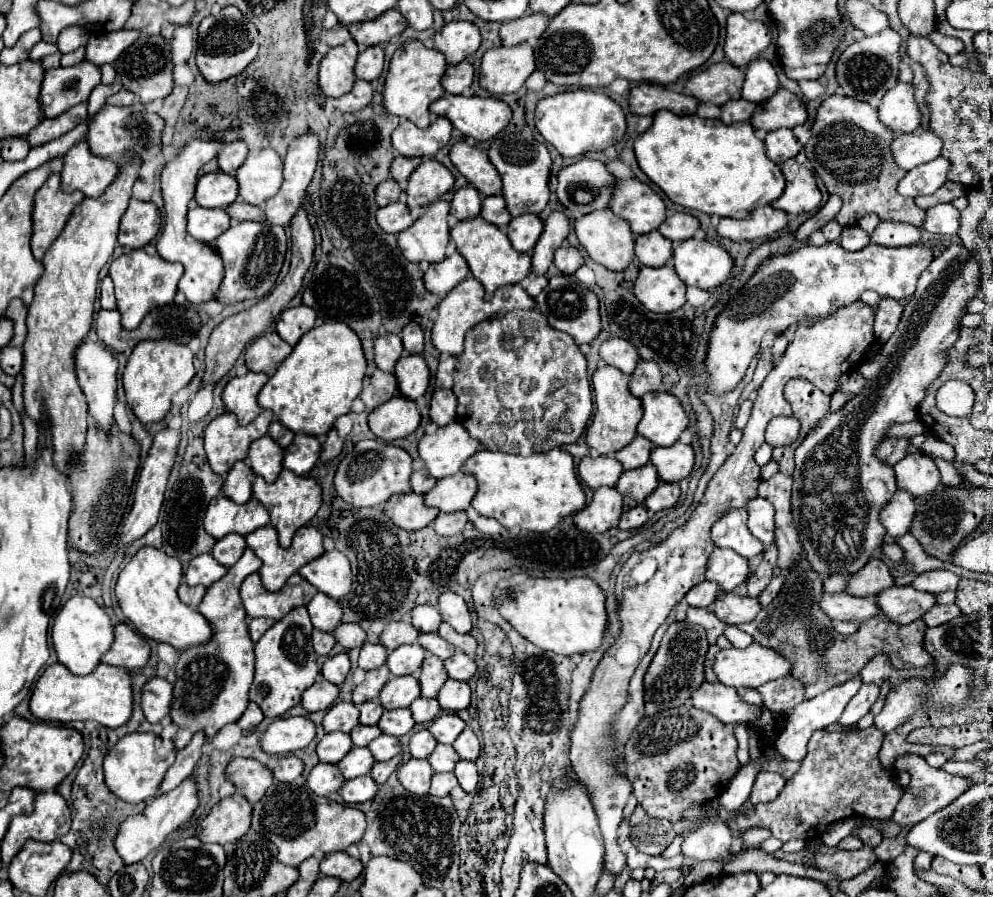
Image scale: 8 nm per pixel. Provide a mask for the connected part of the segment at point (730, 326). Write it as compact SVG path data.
M835 242L819 248L809 244L801 246L797 252L773 256L759 266L755 276L717 318L705 360L711 374L711 390L721 394L741 382L751 358L759 352L761 338L767 330L773 328L775 332L785 332L803 316L827 316L833 310L859 300L865 290L875 290L883 298L909 298L915 292L917 278L933 258L935 250L929 244L897 248L869 244L859 252L847 252Z

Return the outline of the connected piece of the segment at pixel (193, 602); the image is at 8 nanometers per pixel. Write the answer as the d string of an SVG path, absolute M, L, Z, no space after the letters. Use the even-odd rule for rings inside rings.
M181 584L179 586L179 598L193 610L197 610L197 606L201 604L201 598L205 596L205 588L203 586L187 586L187 584Z

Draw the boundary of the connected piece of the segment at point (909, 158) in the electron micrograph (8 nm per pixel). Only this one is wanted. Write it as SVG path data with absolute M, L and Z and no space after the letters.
M919 130L911 134L901 134L891 142L891 152L895 162L903 170L913 170L919 164L931 162L941 154L941 138L931 134L931 130Z

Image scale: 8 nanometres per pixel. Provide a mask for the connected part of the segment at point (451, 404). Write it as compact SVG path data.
M435 390L431 398L429 418L437 426L445 426L457 418L457 398L453 390Z

